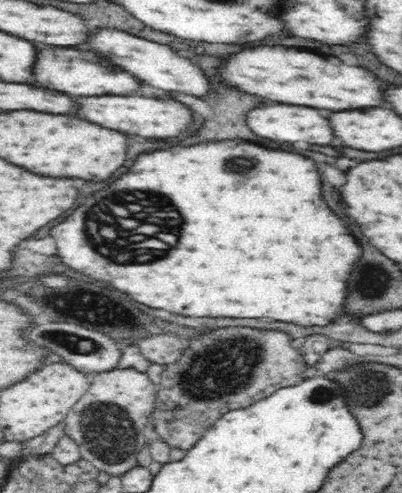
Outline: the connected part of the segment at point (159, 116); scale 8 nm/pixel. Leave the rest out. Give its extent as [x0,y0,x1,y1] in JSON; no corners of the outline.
[74,96,190,138]

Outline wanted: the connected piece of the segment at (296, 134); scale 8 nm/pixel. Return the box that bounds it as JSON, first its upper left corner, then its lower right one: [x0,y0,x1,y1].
[246,104,332,144]

